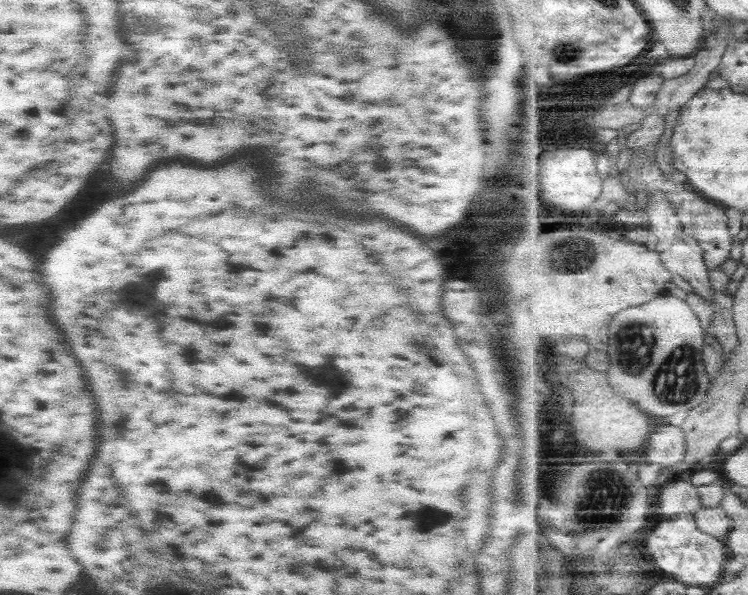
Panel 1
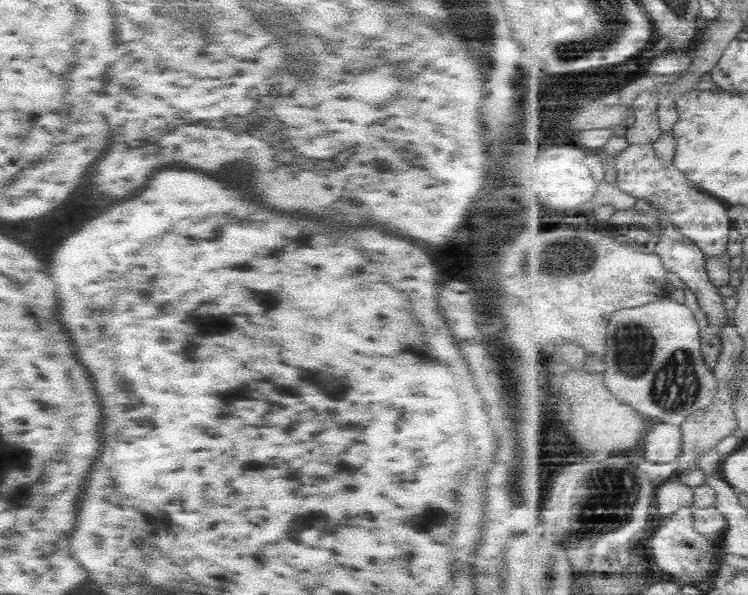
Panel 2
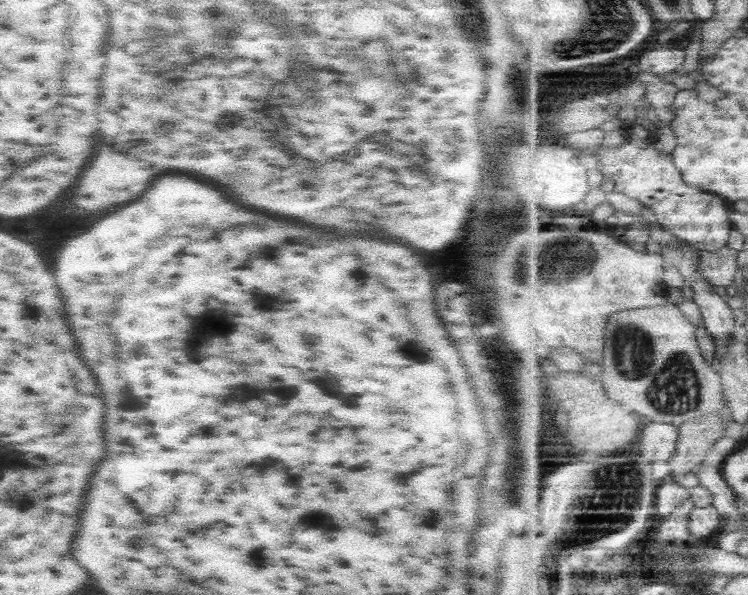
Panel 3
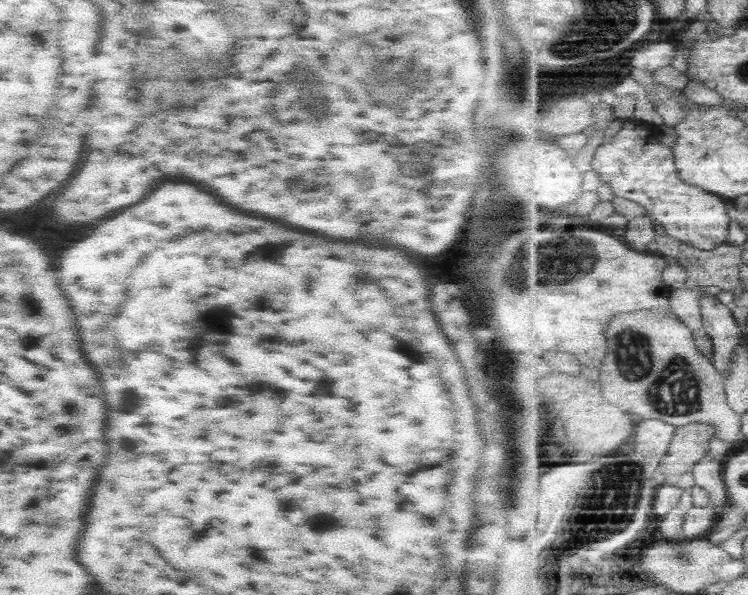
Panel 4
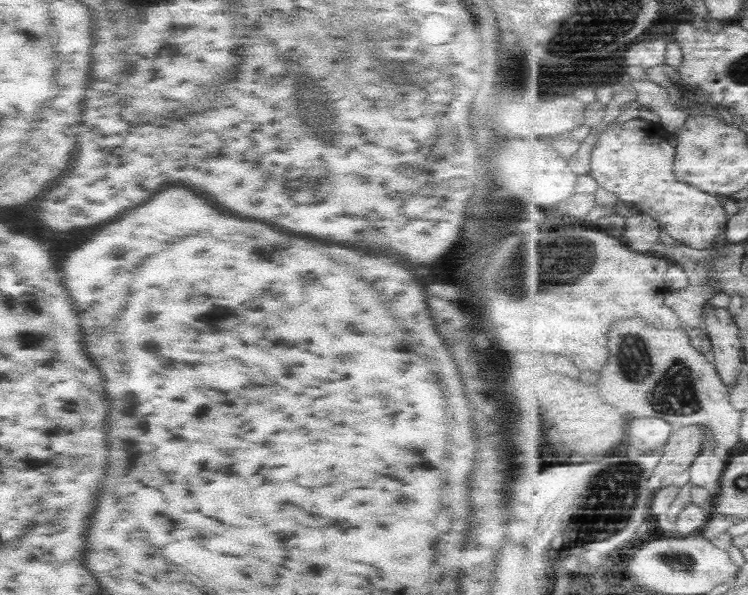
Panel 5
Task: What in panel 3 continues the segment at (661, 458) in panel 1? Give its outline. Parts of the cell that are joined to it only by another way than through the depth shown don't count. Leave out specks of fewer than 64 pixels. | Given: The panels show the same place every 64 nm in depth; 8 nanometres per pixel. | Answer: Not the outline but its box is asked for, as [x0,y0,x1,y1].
[641,422,679,467]

